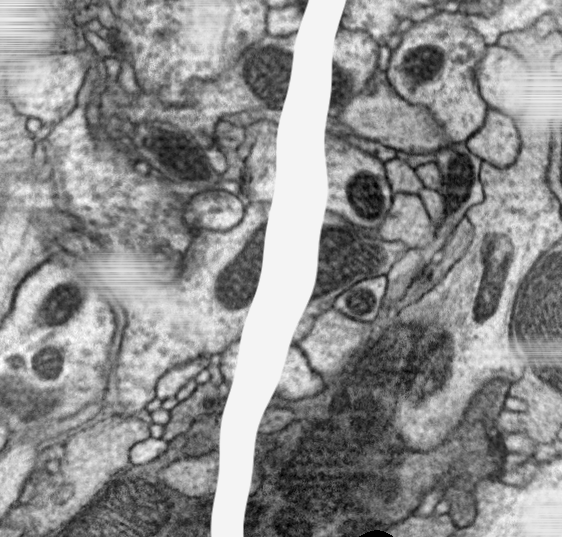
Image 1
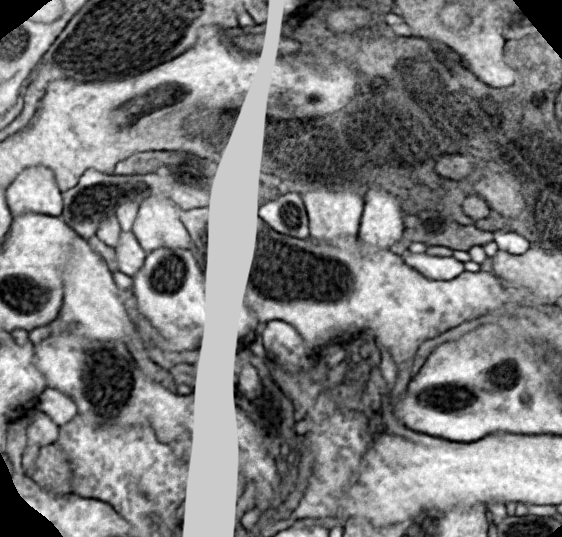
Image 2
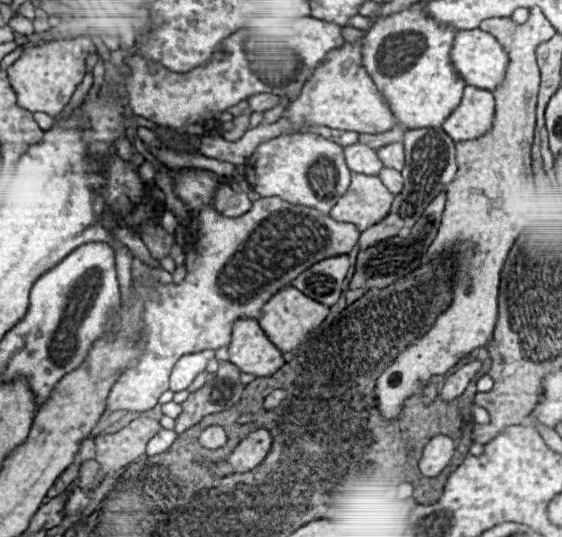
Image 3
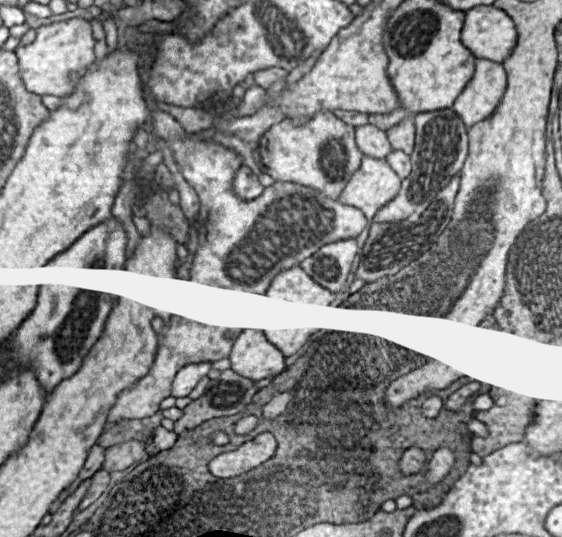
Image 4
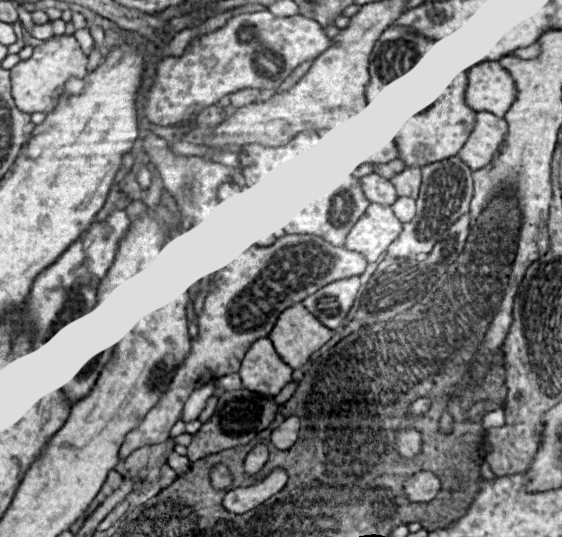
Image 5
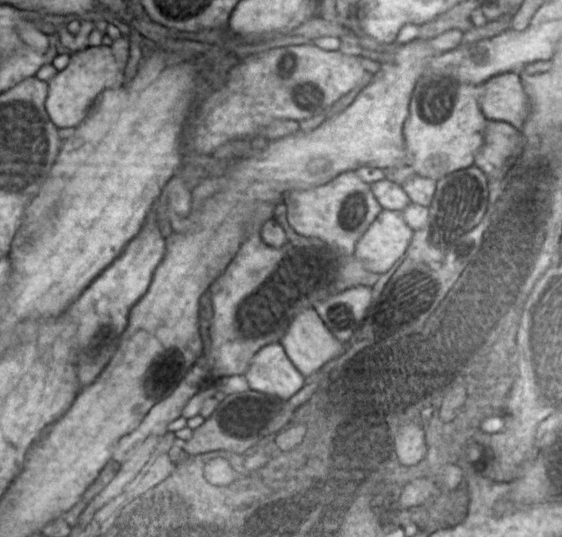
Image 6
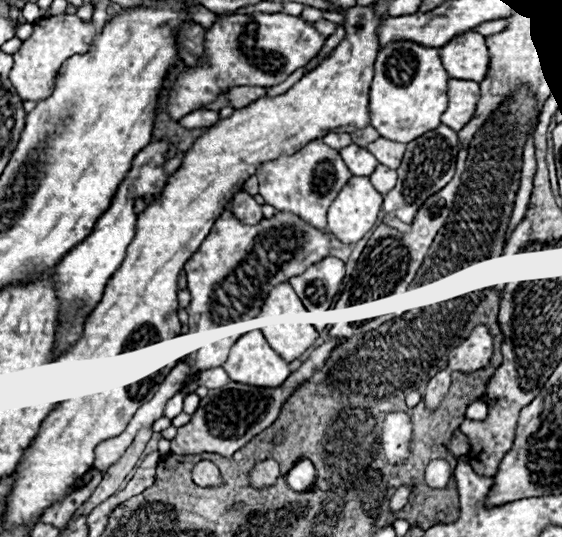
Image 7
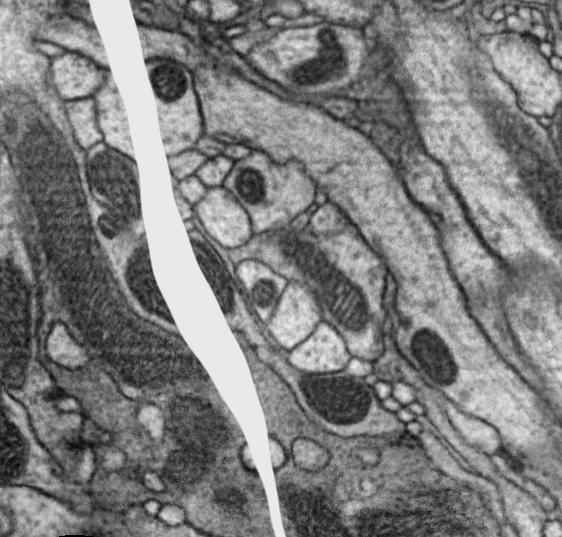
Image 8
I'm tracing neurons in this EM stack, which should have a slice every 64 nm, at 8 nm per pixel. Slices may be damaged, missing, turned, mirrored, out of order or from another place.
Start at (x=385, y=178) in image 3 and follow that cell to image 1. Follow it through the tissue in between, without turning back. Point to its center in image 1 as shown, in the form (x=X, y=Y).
(x=435, y=203)

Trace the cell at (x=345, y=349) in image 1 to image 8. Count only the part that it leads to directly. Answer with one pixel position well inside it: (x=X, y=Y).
(x=298, y=313)

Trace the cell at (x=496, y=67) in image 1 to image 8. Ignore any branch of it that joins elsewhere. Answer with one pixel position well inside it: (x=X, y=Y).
(x=76, y=77)

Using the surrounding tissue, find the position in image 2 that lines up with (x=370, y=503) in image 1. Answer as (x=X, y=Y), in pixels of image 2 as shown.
(x=427, y=72)

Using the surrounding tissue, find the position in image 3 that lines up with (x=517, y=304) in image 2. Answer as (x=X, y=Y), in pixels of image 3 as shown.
(x=109, y=409)

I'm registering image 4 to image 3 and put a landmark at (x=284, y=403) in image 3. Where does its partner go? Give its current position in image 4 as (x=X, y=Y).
(x=288, y=407)

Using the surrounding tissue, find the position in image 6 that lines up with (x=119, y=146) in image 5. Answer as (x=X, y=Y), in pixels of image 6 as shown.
(x=156, y=171)

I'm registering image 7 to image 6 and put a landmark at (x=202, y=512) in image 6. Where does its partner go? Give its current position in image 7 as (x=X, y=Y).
(x=193, y=515)

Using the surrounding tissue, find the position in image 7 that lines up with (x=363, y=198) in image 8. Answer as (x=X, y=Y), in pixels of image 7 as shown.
(x=209, y=190)

